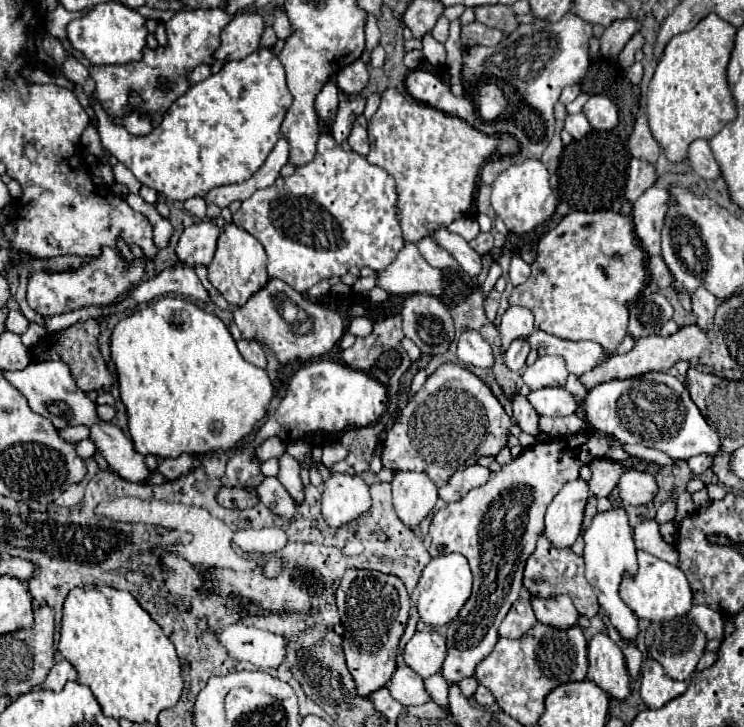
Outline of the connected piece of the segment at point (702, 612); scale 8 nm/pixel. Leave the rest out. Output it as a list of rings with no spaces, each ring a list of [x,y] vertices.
[[[694,605],[690,617],[698,623],[698,627],[706,633],[708,639],[722,639],[724,637],[724,615],[712,611],[704,605]]]

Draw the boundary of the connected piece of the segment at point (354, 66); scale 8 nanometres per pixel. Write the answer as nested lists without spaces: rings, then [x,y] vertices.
[[[356,59],[354,63],[350,63],[342,71],[338,71],[336,81],[338,81],[338,87],[346,95],[358,95],[368,83],[368,71],[366,71],[366,65],[362,63],[362,59]]]

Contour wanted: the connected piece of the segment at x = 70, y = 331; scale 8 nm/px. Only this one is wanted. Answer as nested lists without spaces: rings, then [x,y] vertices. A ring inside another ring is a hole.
[[[86,319],[82,323],[70,325],[68,329],[60,331],[60,333],[52,333],[52,335],[44,335],[32,349],[32,359],[34,361],[48,361],[48,359],[60,359],[64,363],[68,363],[72,377],[78,385],[80,391],[90,393],[90,391],[100,391],[100,389],[108,389],[112,385],[112,375],[98,351],[98,335],[100,335],[100,327],[96,319]]]

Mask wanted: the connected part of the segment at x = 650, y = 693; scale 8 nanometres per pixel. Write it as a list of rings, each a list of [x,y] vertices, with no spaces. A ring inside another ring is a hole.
[[[648,659],[644,663],[640,693],[642,693],[642,701],[646,703],[646,707],[660,709],[668,701],[680,697],[684,691],[686,691],[686,683],[670,679],[658,661]]]

